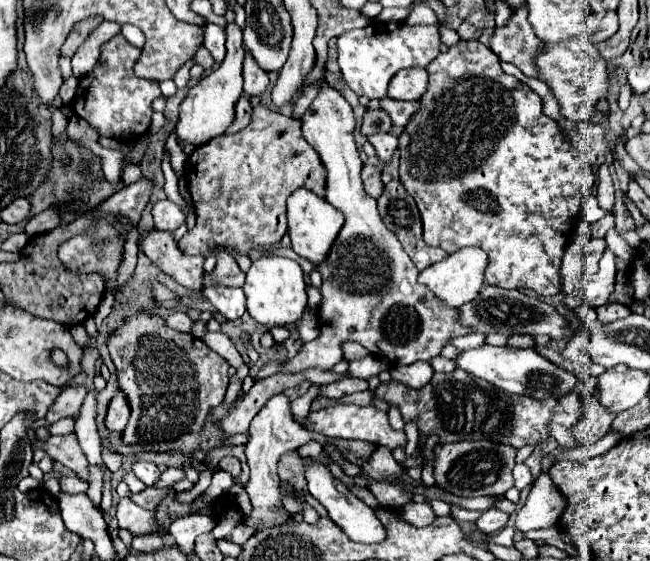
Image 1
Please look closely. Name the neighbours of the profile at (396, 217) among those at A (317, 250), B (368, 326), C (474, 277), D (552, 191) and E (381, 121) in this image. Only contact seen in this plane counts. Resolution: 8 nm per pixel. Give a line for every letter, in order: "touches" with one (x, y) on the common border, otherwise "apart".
A: apart
B: touches (396, 236)
C: touches (434, 263)
D: touches (421, 219)
E: apart

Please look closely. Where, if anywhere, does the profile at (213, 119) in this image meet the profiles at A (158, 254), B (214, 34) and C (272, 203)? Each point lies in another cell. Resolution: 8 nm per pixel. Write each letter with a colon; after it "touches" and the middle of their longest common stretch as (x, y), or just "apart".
A: apart
B: touches (224, 45)
C: touches (209, 141)

